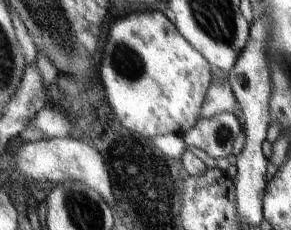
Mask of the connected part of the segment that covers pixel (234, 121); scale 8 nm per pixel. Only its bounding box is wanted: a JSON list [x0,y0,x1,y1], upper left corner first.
[181,113,243,159]

